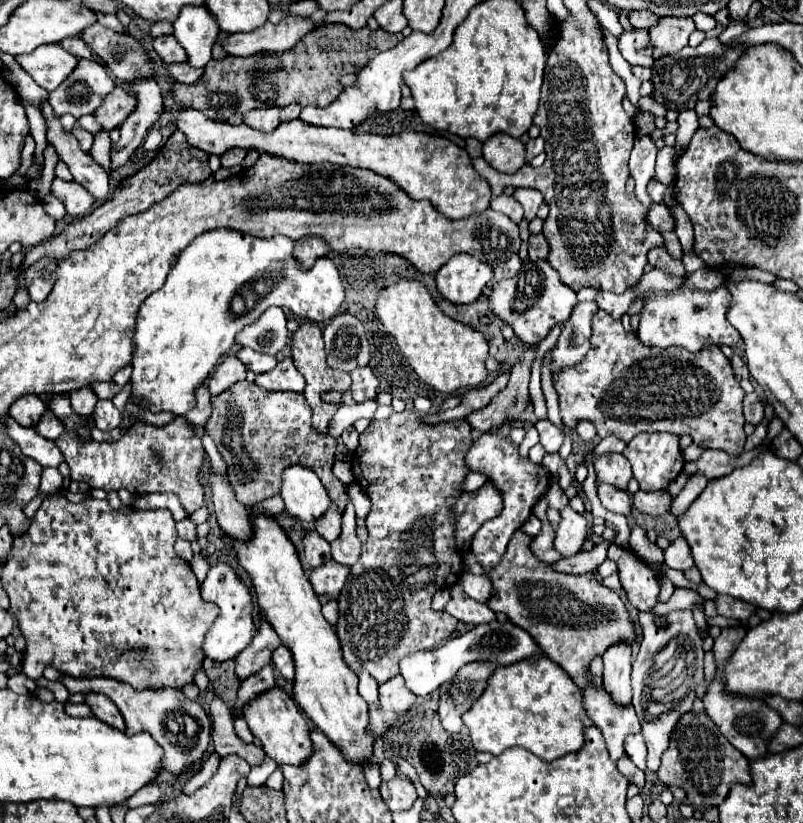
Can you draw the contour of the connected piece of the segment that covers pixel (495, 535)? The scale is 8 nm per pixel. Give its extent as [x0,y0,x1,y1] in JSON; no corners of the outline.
[465,432,551,570]

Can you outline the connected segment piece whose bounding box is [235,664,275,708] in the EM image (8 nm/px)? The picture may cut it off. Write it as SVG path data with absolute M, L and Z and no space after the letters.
M267 664L263 670L259 670L257 674L253 674L249 680L243 680L241 688L239 688L239 700L237 700L237 708L241 708L243 704L247 704L251 698L255 698L257 694L269 690L275 686L275 672L273 666Z

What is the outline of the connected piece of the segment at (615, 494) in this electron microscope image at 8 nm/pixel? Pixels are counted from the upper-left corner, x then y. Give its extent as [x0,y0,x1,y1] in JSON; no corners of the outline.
[597,480,631,518]

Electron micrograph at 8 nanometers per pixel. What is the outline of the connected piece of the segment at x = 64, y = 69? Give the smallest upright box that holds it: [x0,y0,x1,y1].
[15,44,77,92]

